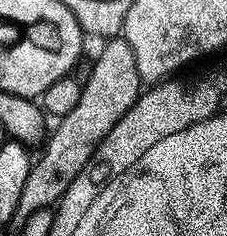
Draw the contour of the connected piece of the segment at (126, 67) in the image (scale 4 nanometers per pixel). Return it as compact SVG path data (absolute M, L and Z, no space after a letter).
M110 38L105 41L103 53L92 60L90 73L84 76L80 102L69 114L64 114L49 133L42 157L33 161L28 182L24 182L24 194L20 194L19 216L28 216L41 208L53 209L58 201L72 186L76 174L96 154L100 142L108 138L108 133L128 110L137 102L144 85L140 70L136 70L136 58L132 55L132 46L121 38Z

